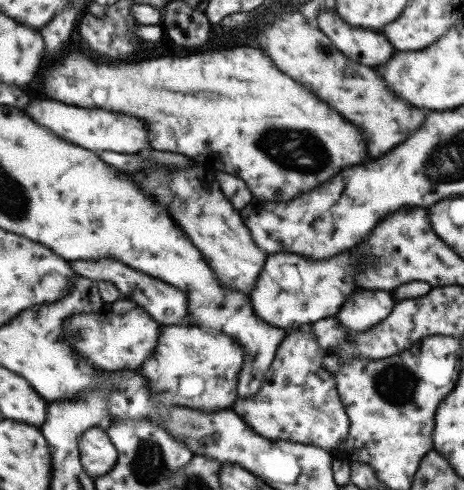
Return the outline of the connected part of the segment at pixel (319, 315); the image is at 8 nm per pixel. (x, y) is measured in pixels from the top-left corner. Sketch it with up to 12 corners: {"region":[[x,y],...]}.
{"region":[[269,254],[256,315],[296,331],[339,313],[360,254]]}

